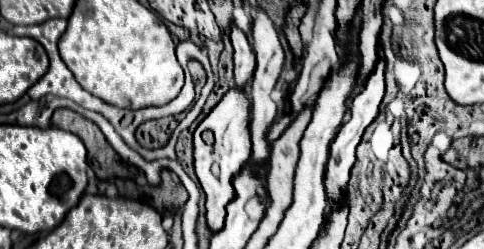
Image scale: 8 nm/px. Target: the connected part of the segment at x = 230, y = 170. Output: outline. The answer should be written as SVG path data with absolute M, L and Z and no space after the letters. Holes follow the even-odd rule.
M229 89L225 93L225 97L213 107L213 111L199 123L197 131L195 131L195 171L197 171L197 177L201 181L201 187L207 195L207 225L209 229L215 233L217 229L221 229L223 221L225 221L225 207L227 203L233 199L233 177L241 171L241 165L245 165L245 161L251 159L251 135L249 135L249 95L245 89ZM205 131L213 131L213 137L215 141L213 143L207 143L203 139L203 133Z

